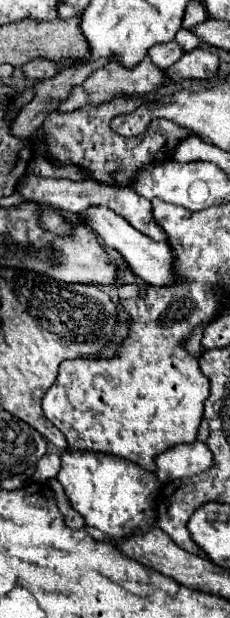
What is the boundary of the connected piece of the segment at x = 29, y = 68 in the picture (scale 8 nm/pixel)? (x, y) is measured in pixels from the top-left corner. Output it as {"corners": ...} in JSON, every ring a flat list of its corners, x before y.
{"corners":[[32,60,24,68,24,76,30,80,44,80,44,78,54,78,58,74,58,68,50,60]]}

